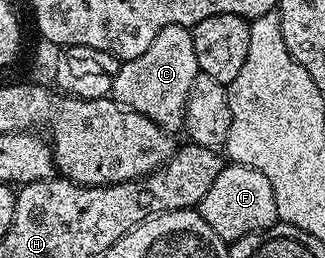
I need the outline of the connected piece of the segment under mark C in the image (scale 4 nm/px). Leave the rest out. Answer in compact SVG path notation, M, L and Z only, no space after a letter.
M185 25L166 26L146 46L138 58L125 60L114 78L111 99L128 109L129 112L142 114L165 132L175 133L175 128L183 129L190 112L192 89L196 77L201 75L198 58L194 54L194 38Z

